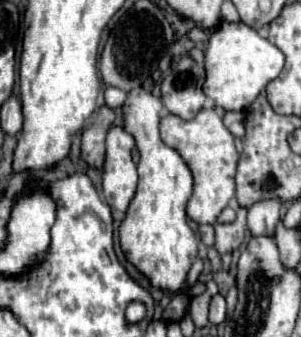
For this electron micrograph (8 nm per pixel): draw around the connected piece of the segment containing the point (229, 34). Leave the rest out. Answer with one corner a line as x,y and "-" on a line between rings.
221,22
211,34
205,48
205,84
203,92
223,112
245,112
259,92
279,76
283,68
281,50
267,38
259,36
257,30
243,22

